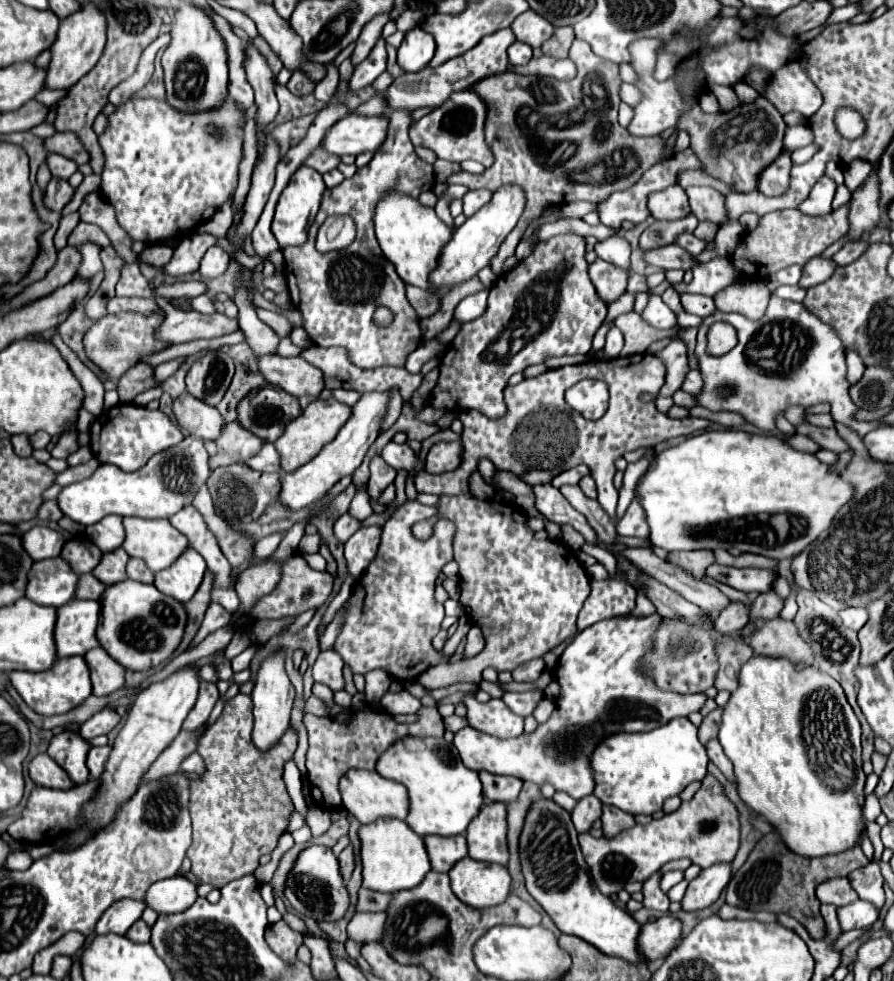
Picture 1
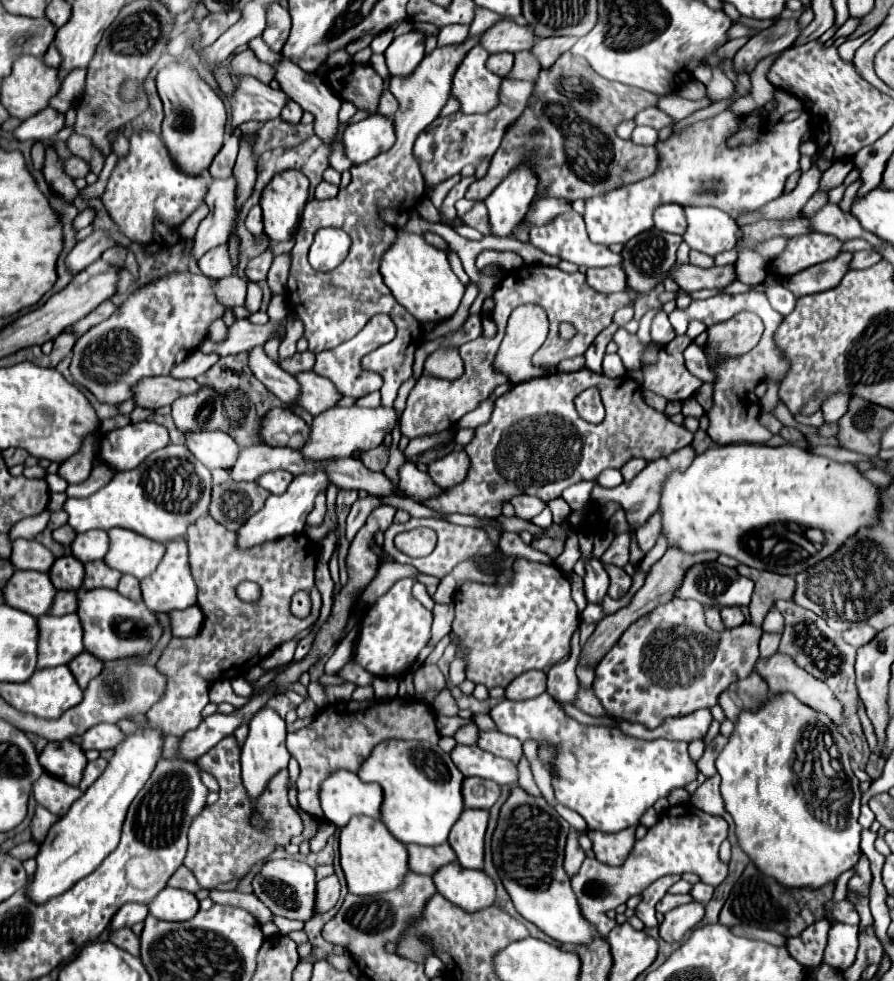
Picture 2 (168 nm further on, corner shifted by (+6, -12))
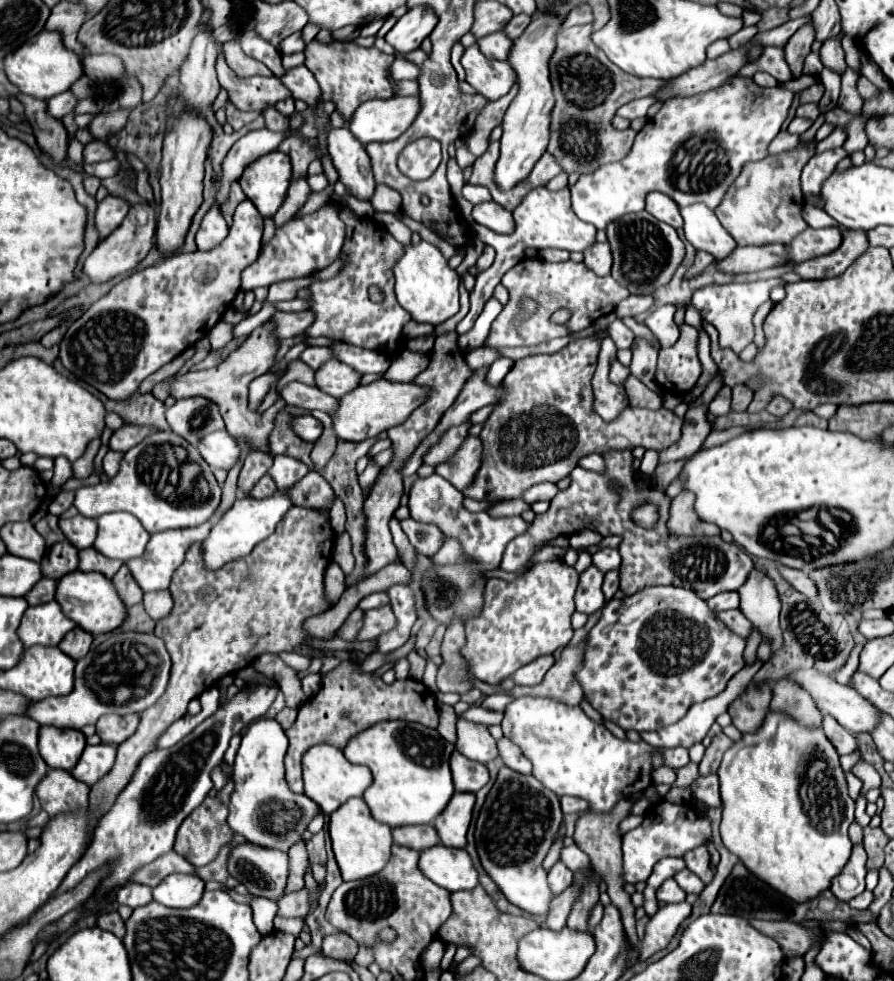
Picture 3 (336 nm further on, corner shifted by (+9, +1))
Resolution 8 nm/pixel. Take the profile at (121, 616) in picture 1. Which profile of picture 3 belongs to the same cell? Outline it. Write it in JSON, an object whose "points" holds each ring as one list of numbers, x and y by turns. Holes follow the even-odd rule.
{"points":[[78,569,74,573,68,573,66,577,58,579,54,599,58,601,58,605,62,607,62,613,66,613,66,617,70,617,76,625,80,625,82,629,86,629,92,635,108,633,116,627,120,627,120,623,126,617,126,607,122,605,122,599,118,597,112,581,102,577,102,573,84,573]]}

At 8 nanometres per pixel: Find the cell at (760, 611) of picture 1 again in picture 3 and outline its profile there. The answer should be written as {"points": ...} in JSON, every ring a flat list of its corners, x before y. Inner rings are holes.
{"points":[[644,587,640,591,636,591,634,595,630,597,624,597,624,599,610,599,604,609,602,609,602,615,598,619,598,623,590,629,588,633,588,641,586,641,586,649,584,649,584,665,582,669,576,673,576,681,582,685,582,691,584,691,584,697,588,699,588,703,606,719,606,721,612,721,616,723,618,727,622,727,624,731,638,731,638,733,644,733,644,731,658,731,666,725,672,725,676,723,680,717,686,715,688,707,692,703,698,703,698,701,706,701,710,697,716,697,718,693,722,693,728,685,728,681,744,667,744,647,746,647,746,641,742,641,742,637,738,637,736,633,732,633,720,619,714,611,710,611,710,607,706,605,704,599,700,599,694,591,688,591,688,589,682,589,682,587]]}

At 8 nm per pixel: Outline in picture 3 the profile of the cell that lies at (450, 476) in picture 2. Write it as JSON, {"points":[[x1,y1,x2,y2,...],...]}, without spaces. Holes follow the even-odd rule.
{"points":[[468,437,462,449,456,453,456,457,446,465,436,467,436,473,440,473,446,481,450,481,458,491,464,491,474,483,476,473,480,469,480,461,482,461,482,441,480,437]]}

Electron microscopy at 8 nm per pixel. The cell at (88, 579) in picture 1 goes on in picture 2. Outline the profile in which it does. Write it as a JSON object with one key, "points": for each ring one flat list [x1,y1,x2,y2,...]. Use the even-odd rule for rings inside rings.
{"points":[[57,592,57,598,53,600,53,610,51,610,51,614,55,614,55,616,63,616,63,614,71,614,71,612,77,612,77,602,79,602,79,598,77,598,77,592]]}

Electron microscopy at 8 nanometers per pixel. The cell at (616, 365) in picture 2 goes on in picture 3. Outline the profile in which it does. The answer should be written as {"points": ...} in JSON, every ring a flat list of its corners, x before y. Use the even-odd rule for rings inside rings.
{"points":[[614,361,612,363,612,369,610,369,610,381,616,383,616,385,624,385,626,379,630,375,630,369,624,367,620,361]]}

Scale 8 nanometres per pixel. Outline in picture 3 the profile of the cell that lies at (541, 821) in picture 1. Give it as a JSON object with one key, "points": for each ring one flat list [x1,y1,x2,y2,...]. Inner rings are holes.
{"points":[[508,767,498,771,476,819,474,837,480,865,512,905,532,915,548,913,552,893,546,885,542,859,546,857,560,823,560,797,546,789,536,777,514,773]]}

